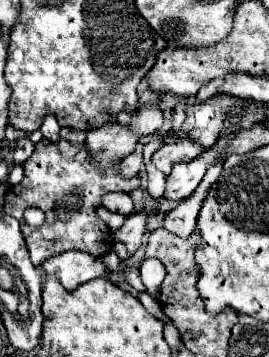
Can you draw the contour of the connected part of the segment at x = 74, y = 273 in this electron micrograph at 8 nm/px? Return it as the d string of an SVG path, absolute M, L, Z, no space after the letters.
M66 251L62 255L46 259L42 263L42 269L50 275L56 275L62 287L68 291L86 281L106 277L106 265L102 263L102 259L86 255L84 251Z

